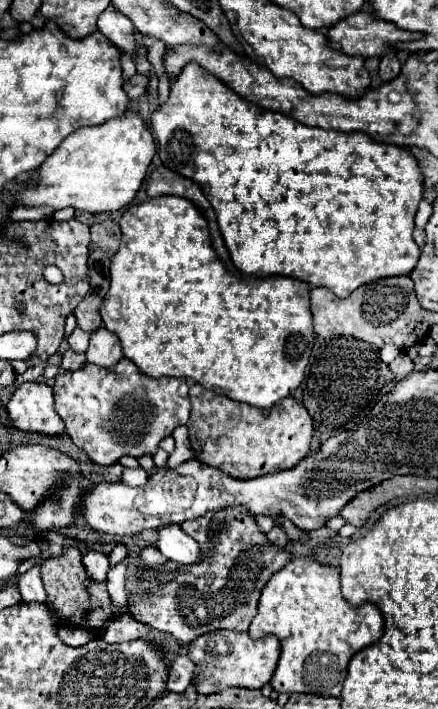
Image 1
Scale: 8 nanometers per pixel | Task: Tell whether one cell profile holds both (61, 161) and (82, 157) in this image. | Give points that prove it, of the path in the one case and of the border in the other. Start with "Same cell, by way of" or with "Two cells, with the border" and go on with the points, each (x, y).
Same cell, by way of (59, 160), (58, 168)

